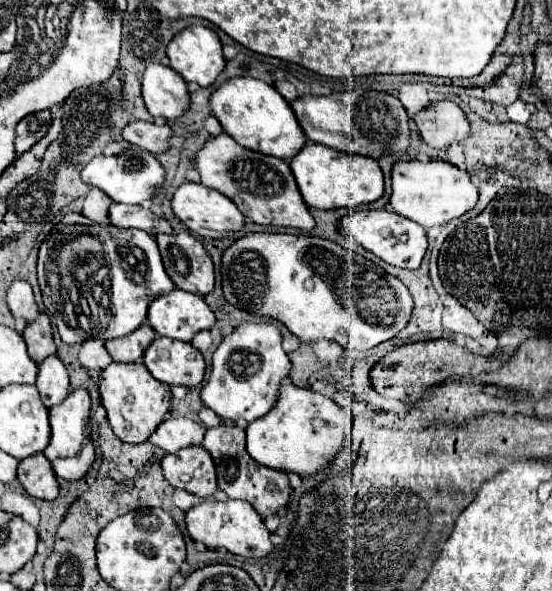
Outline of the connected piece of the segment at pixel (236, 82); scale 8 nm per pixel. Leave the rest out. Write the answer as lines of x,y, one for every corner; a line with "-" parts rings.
231,77
217,87
209,99
209,105
223,131
231,135
241,147
251,151
267,153
279,159
291,159
307,141
289,103
277,93
273,85
265,81
253,77

